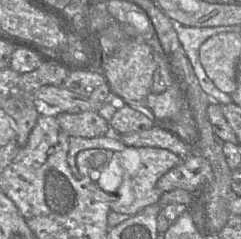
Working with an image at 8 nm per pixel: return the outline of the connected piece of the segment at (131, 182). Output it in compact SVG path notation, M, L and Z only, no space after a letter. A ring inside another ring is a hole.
M72 137L69 138L69 150L67 155L67 163L73 172L74 177L78 177L78 168L76 165L77 154L86 149L104 149L105 156L107 157L108 168L113 168L118 163L124 167L124 175L121 186L116 192L116 200L111 203L111 210L120 214L127 214L133 216L141 212L147 206L157 203L162 193L157 189L156 183L160 177L167 173L172 168L176 167L182 162L182 158L178 155L163 149L156 147L137 147L137 152L140 153L138 157L129 158L122 157L122 153L126 150L119 148L113 148L105 144L88 144L87 138L84 137Z

